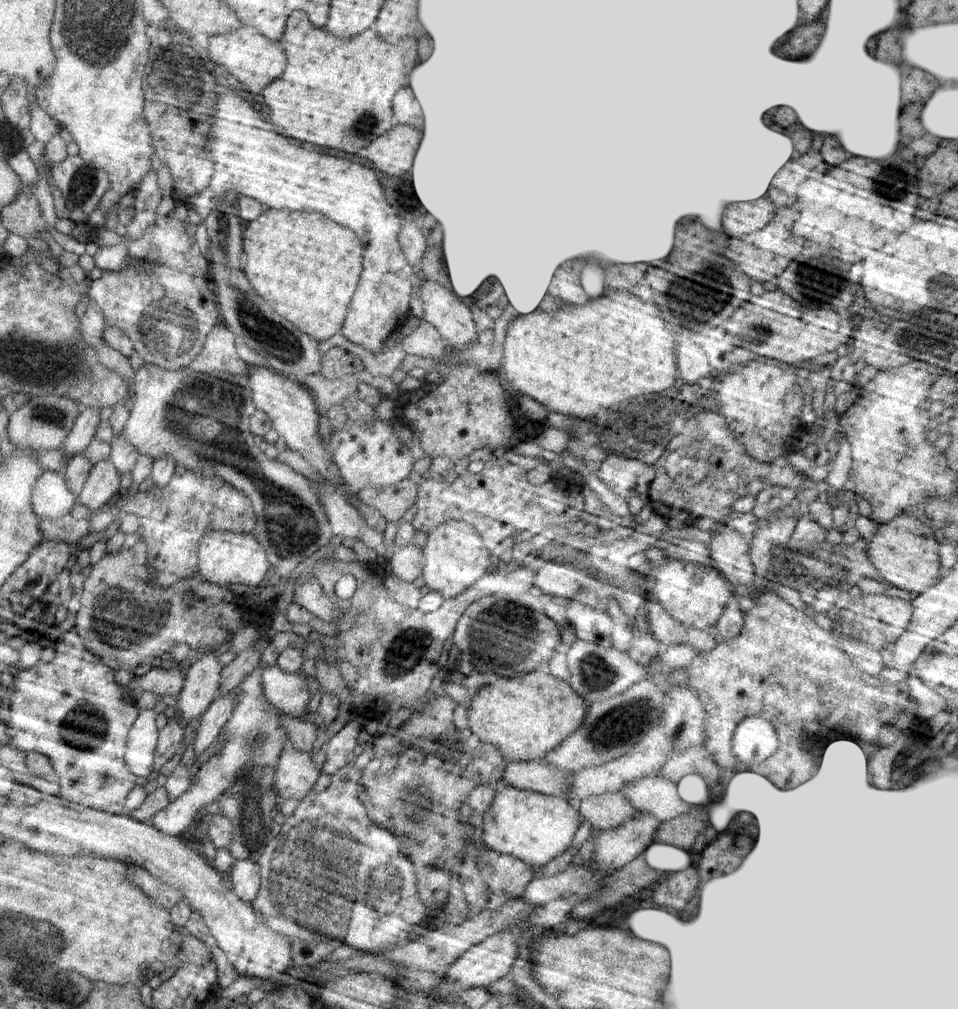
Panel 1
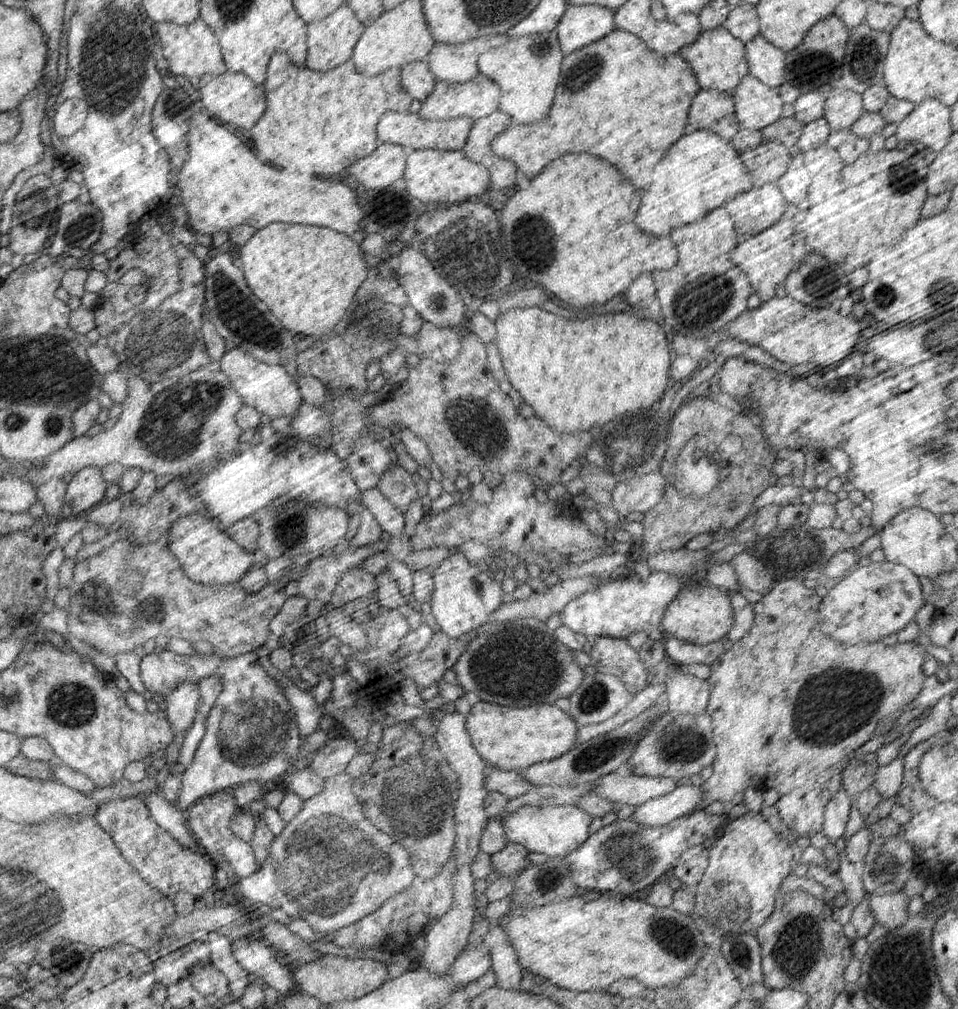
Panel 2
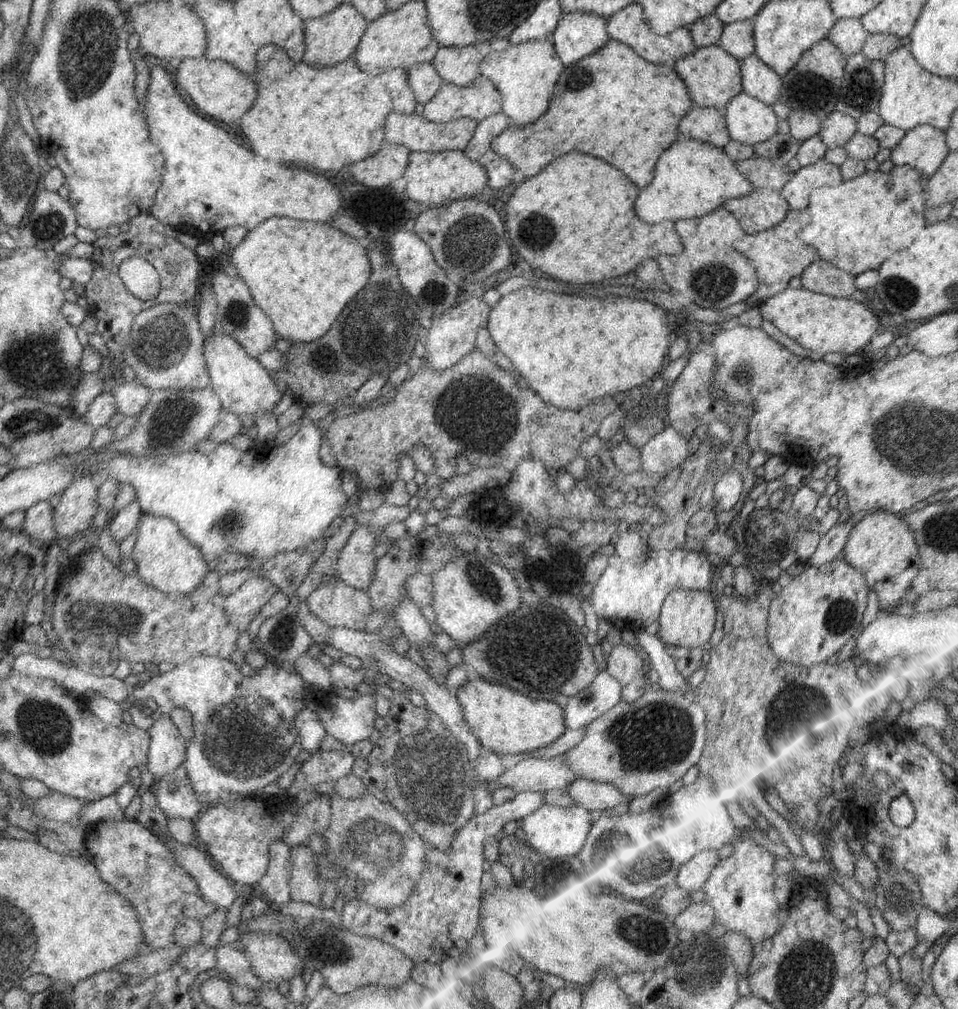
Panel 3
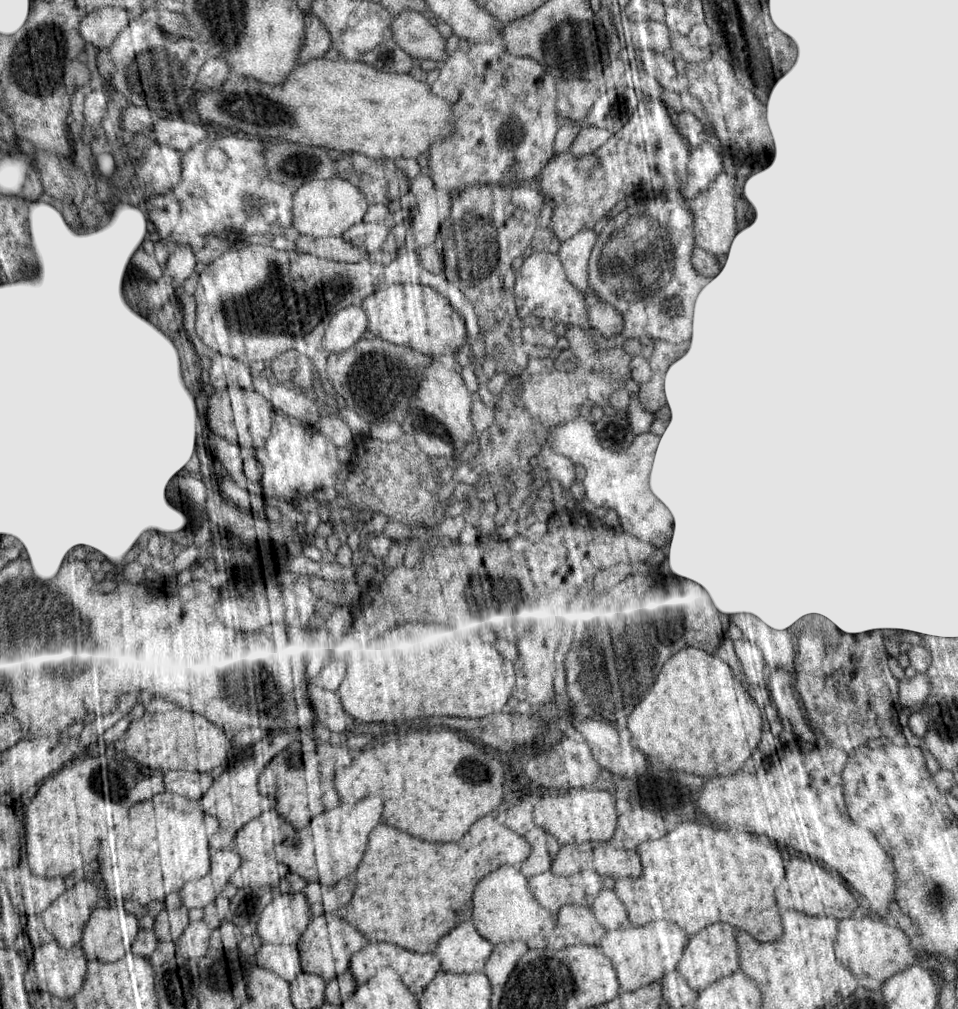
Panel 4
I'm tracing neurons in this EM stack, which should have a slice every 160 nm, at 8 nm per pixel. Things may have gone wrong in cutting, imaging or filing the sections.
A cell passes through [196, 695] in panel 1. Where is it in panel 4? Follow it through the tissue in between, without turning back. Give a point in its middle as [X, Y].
[715, 230]

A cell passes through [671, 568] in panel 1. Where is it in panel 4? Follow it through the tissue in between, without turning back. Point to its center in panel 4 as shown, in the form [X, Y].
[246, 416]

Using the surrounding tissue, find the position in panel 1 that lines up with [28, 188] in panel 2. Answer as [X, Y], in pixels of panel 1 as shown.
[19, 152]

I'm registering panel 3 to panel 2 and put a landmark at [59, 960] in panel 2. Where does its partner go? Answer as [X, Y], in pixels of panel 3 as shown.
[43, 996]

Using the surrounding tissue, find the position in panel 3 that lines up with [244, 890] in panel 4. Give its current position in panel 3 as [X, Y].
[780, 160]

